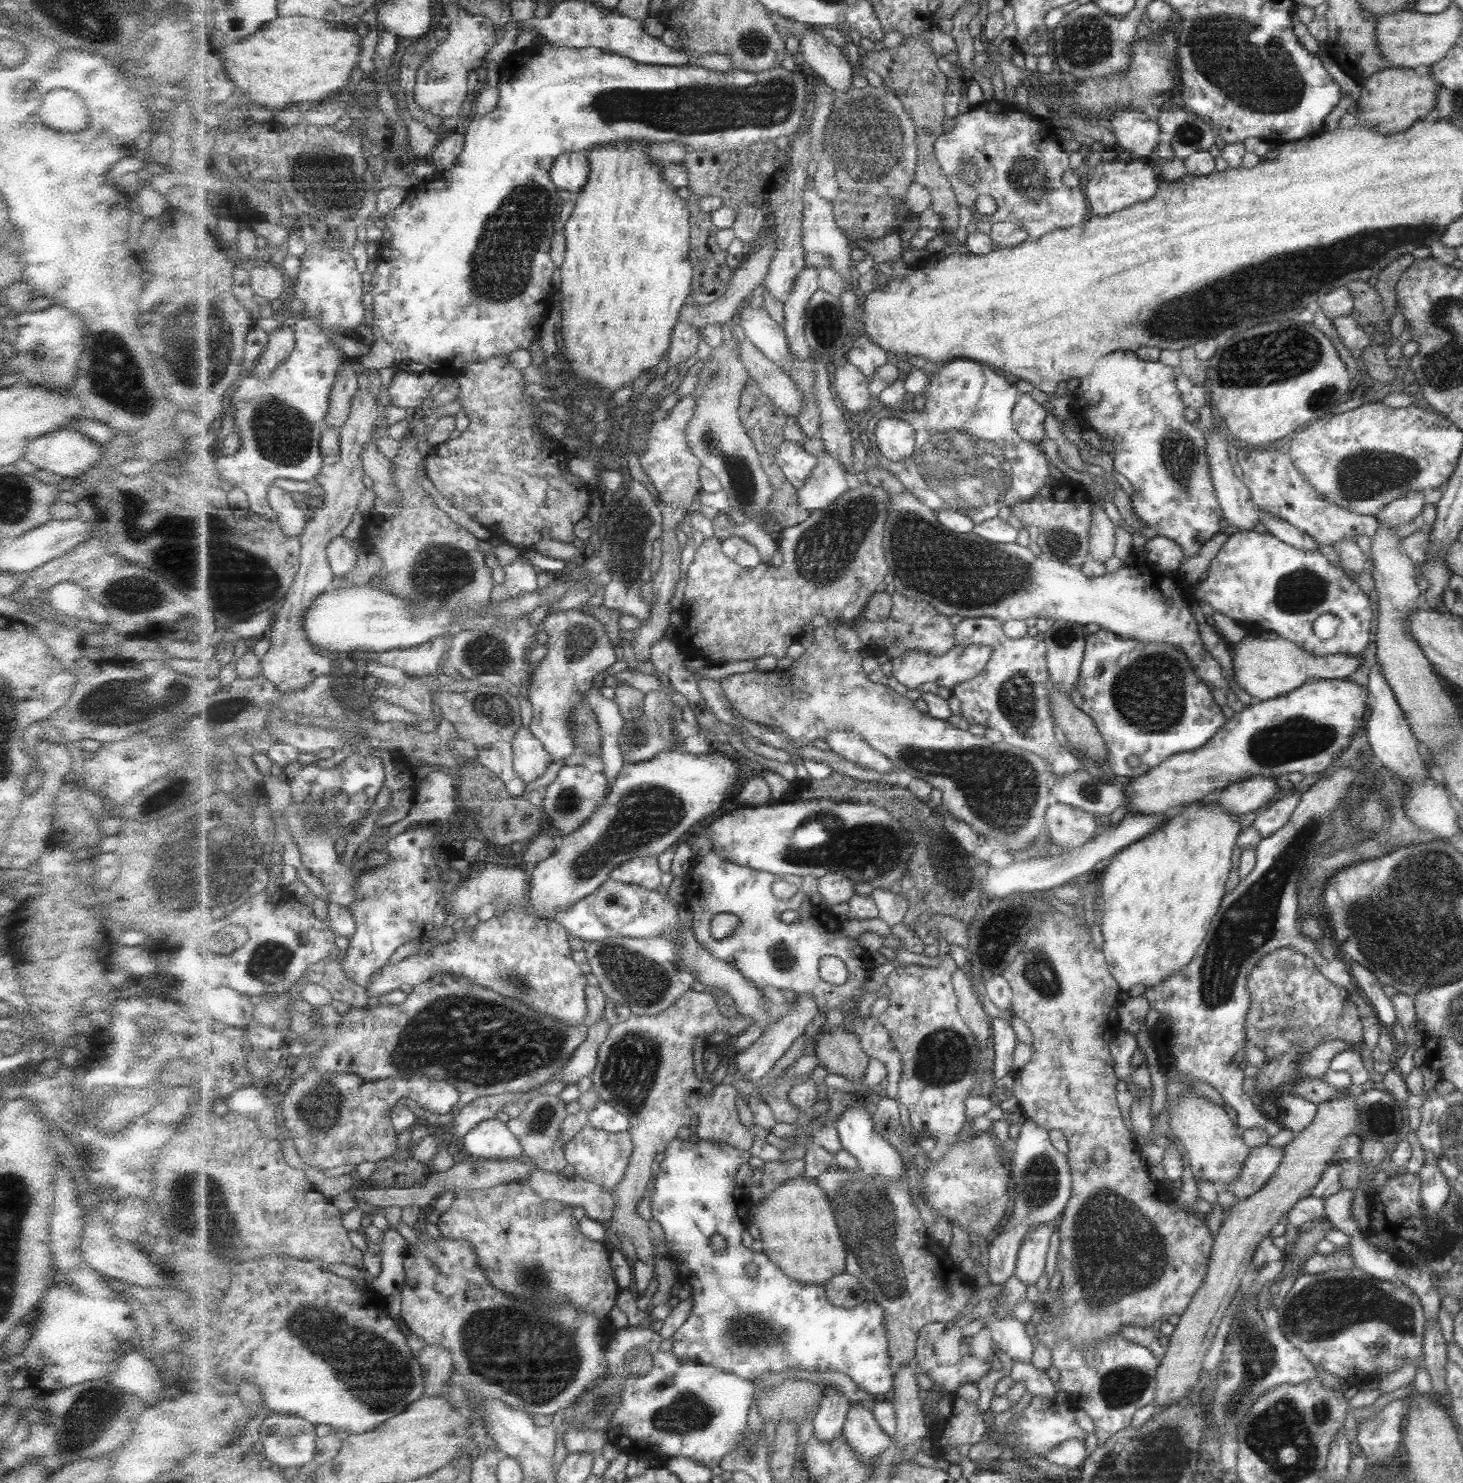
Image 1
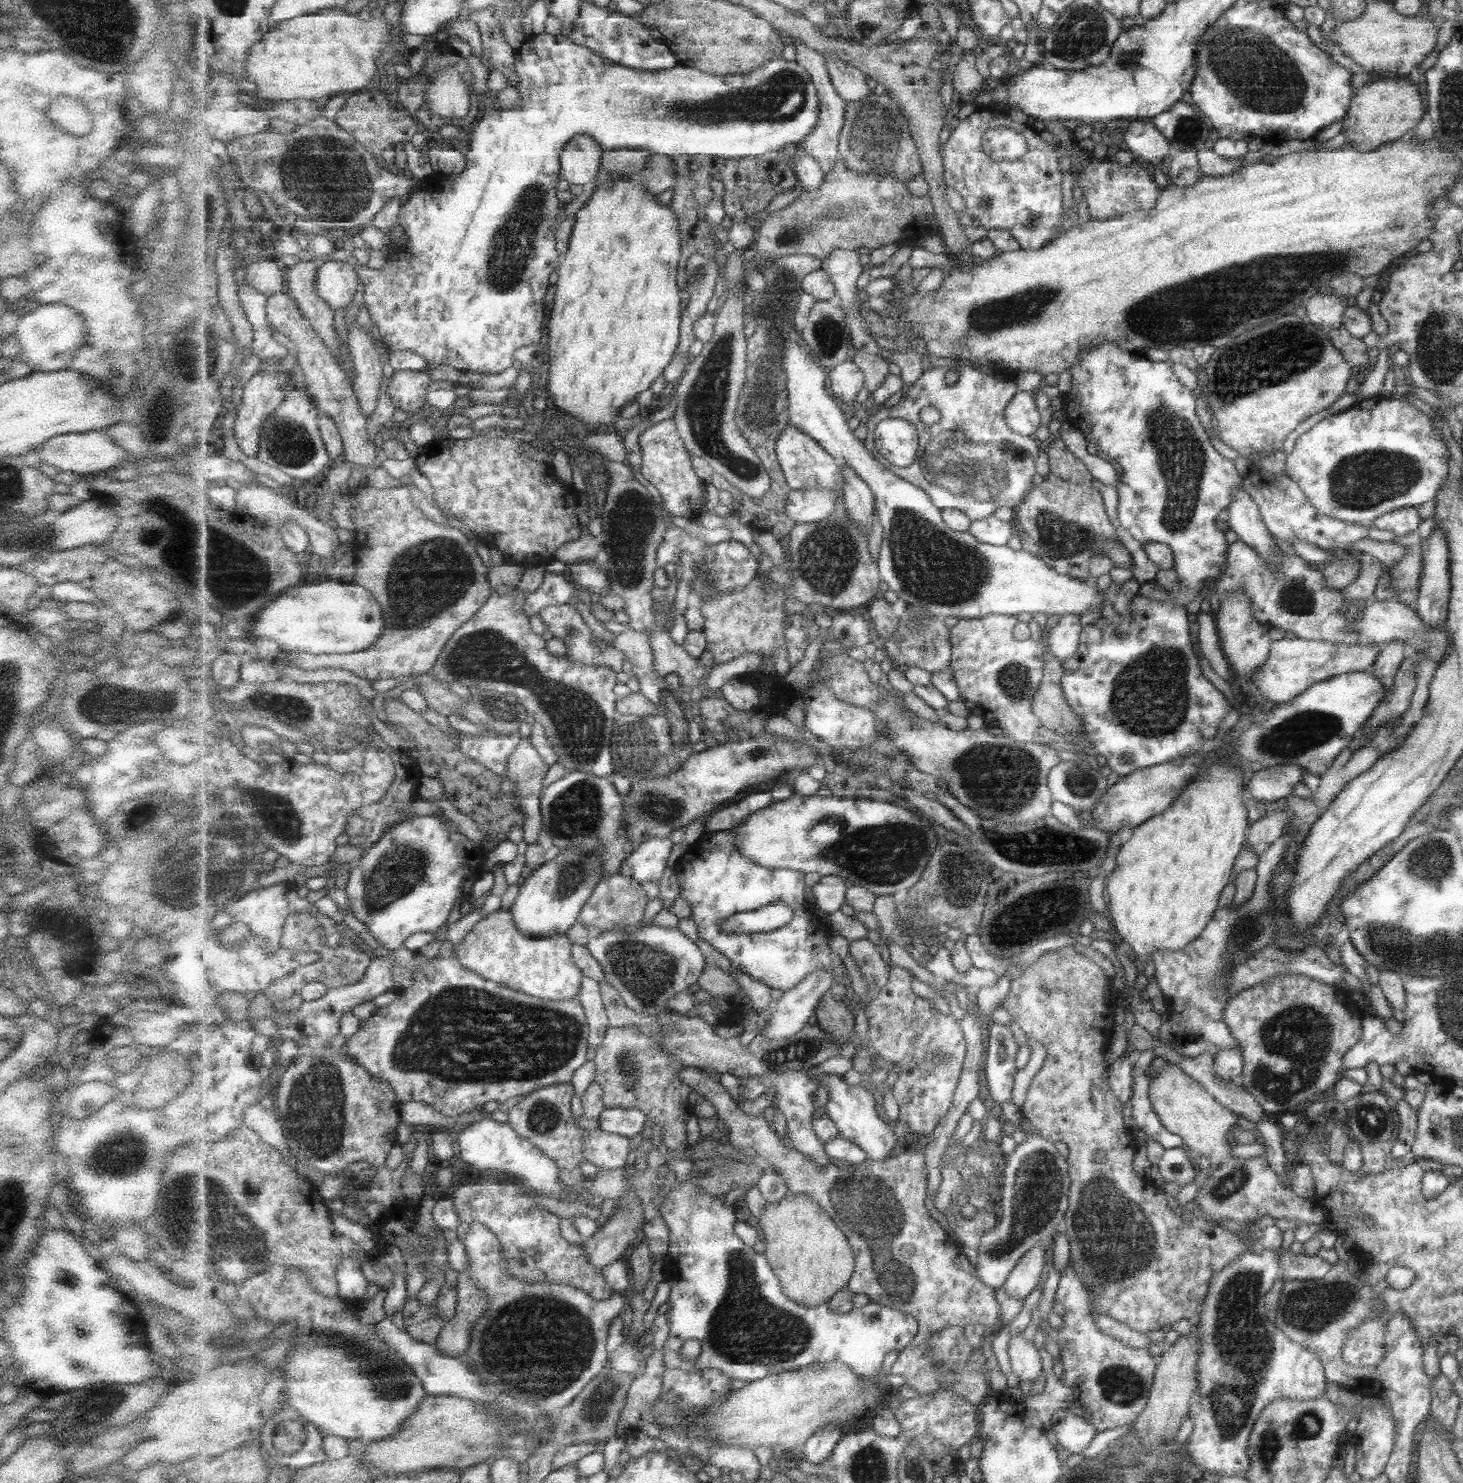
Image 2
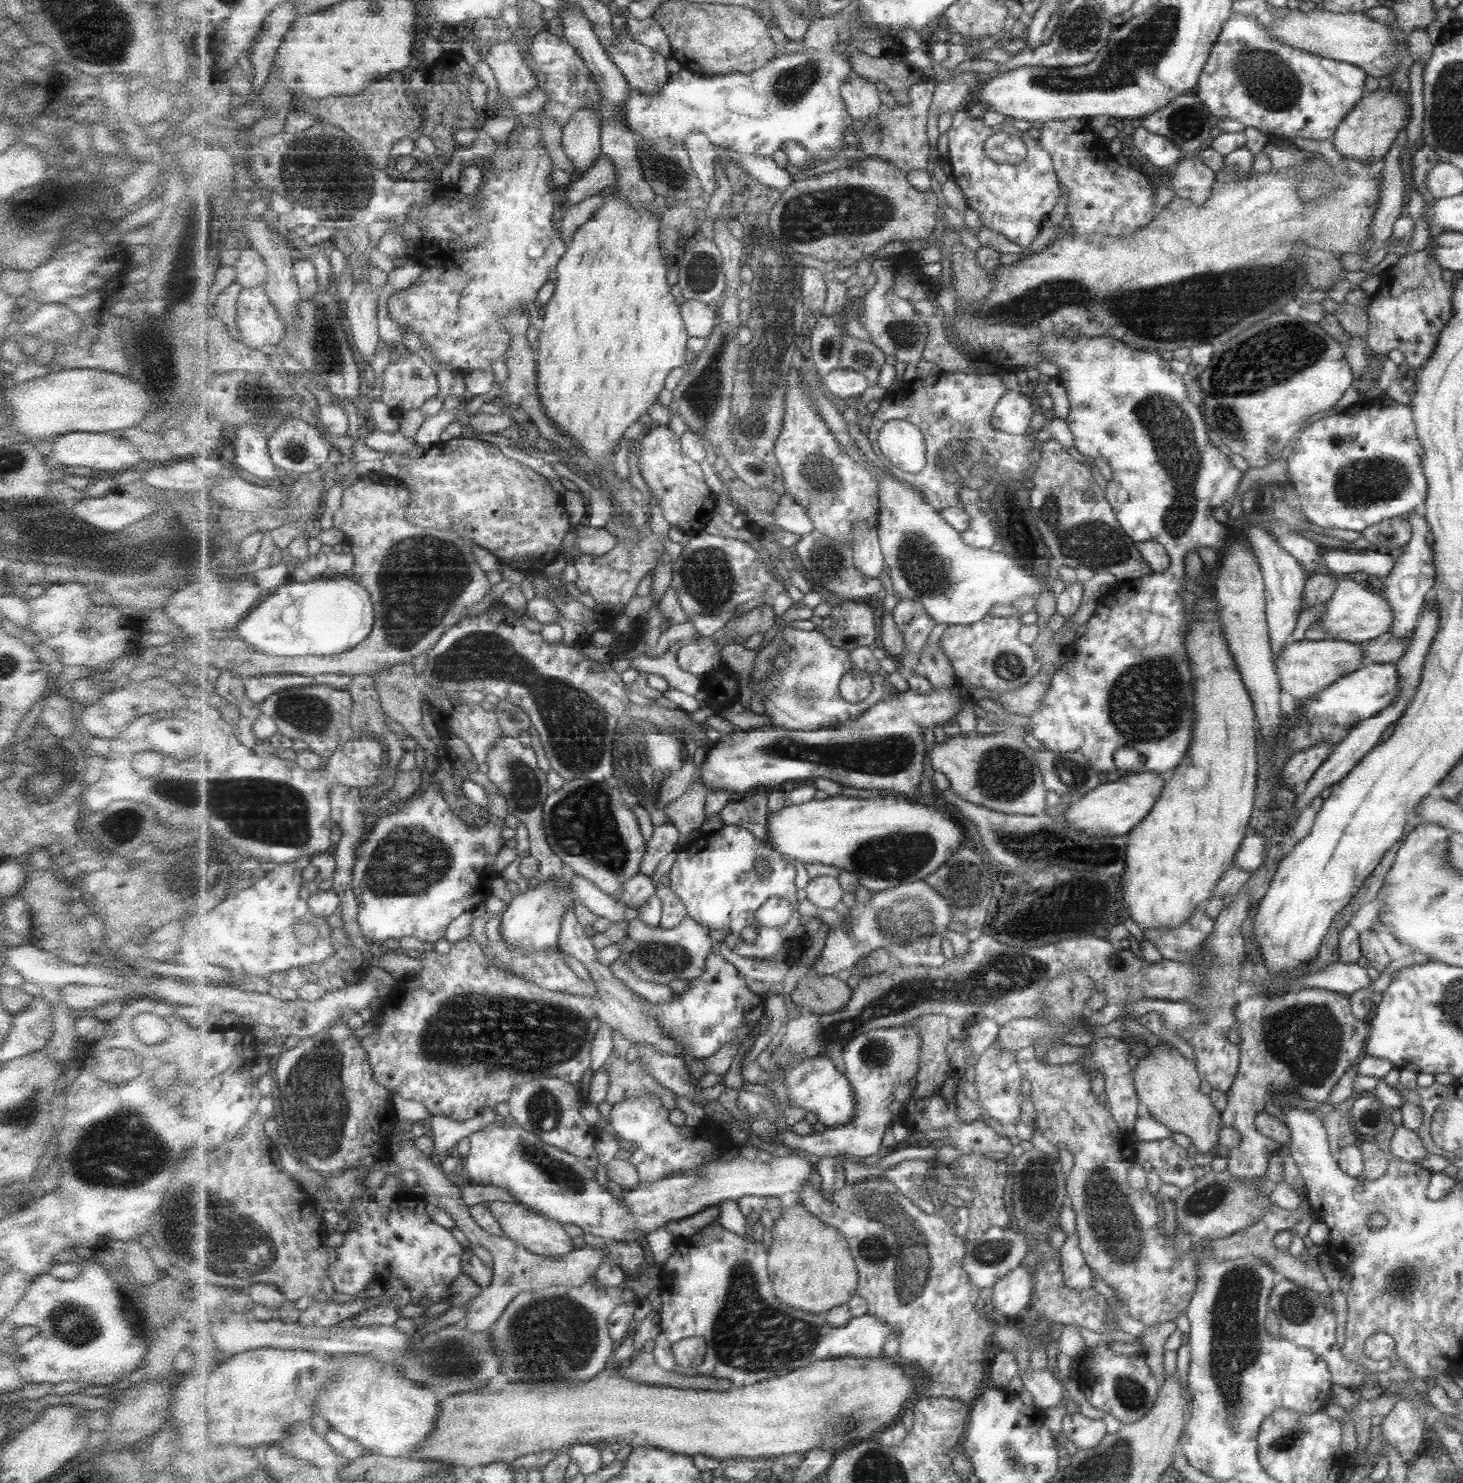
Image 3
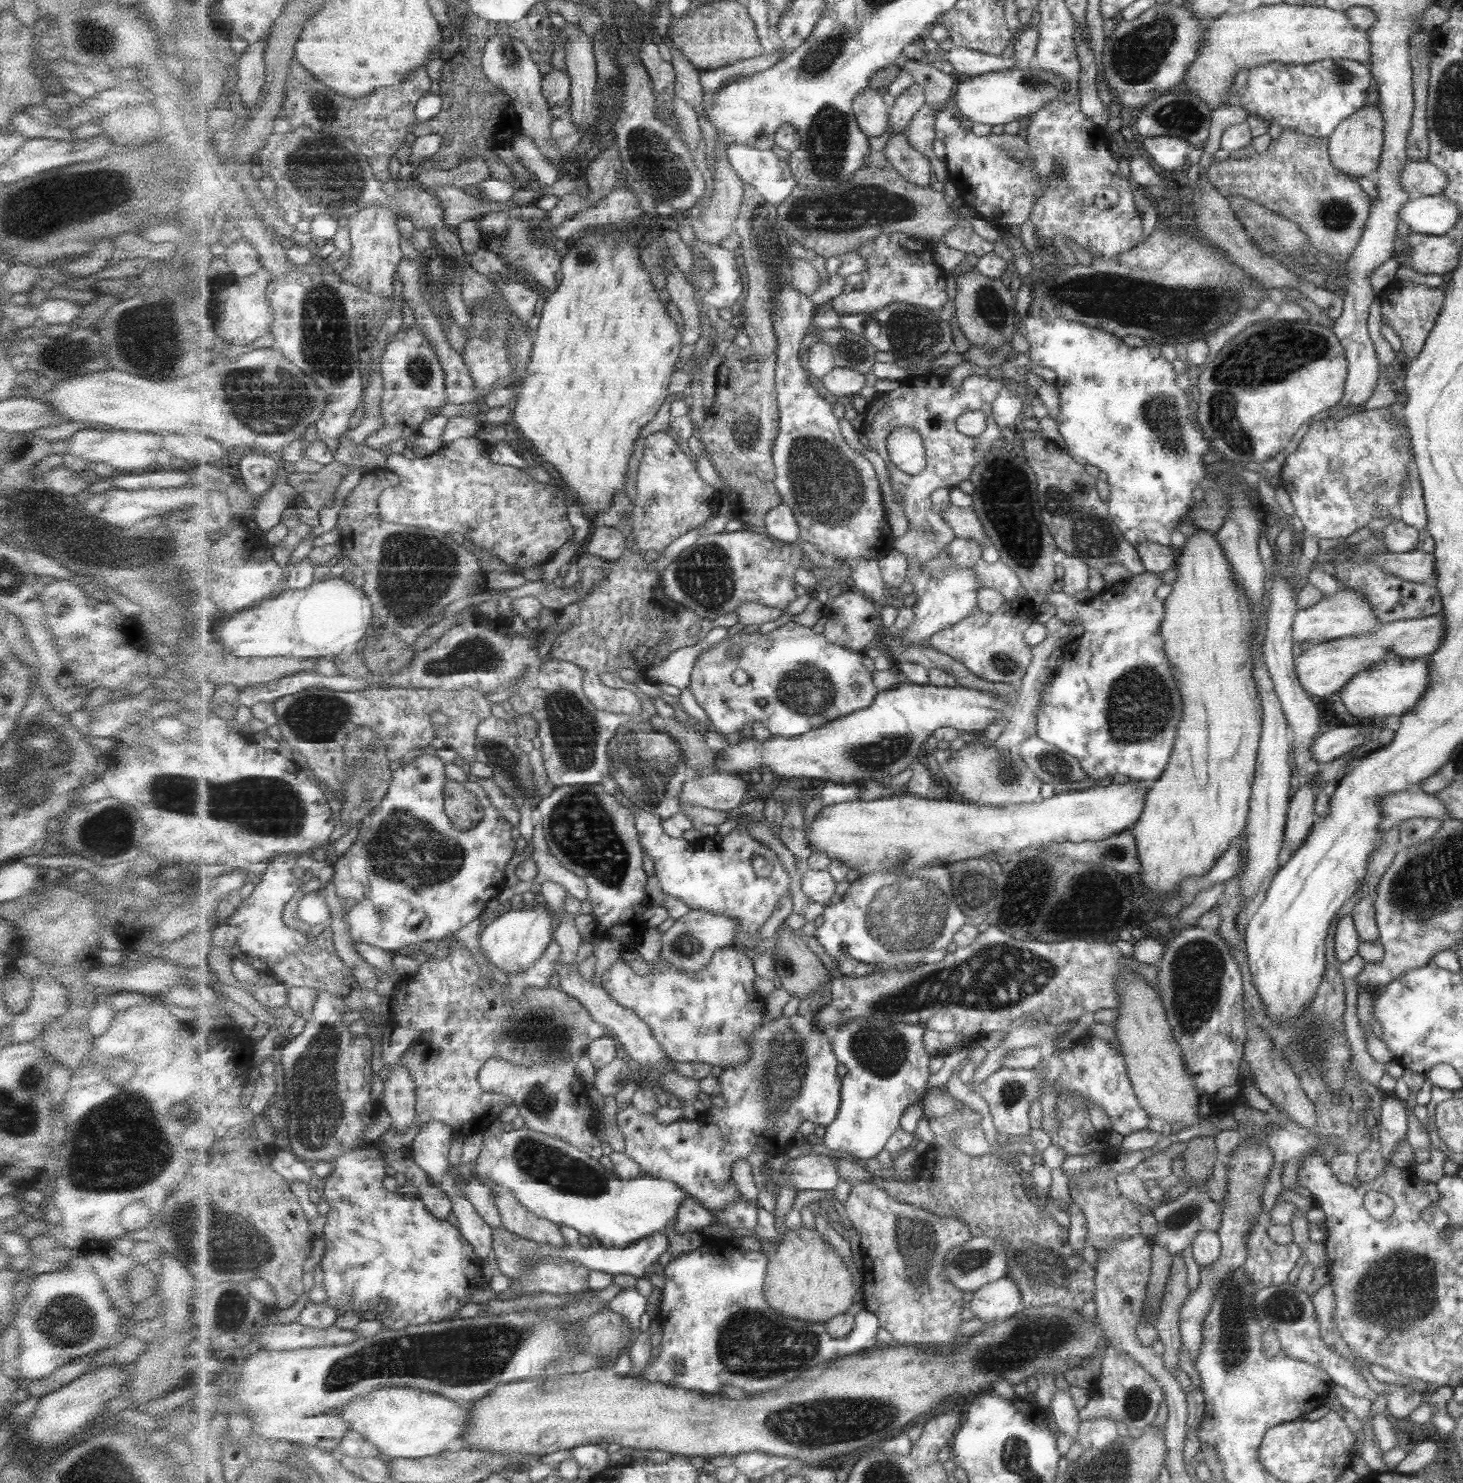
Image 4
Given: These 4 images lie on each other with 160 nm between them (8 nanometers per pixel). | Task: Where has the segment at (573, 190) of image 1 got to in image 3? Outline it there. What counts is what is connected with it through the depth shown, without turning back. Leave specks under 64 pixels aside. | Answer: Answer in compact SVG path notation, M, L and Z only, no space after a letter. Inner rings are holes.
M579 109L564 126L562 146L573 166L587 172L602 156L602 118L593 109Z

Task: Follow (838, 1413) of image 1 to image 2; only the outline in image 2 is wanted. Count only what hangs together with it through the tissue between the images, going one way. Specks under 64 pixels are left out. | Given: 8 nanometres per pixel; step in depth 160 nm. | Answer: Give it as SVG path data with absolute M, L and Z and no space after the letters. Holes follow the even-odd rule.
M836 1424L823 1428L811 1437L802 1449L805 1460L817 1465L823 1464L834 1455L835 1448L842 1438L842 1430Z

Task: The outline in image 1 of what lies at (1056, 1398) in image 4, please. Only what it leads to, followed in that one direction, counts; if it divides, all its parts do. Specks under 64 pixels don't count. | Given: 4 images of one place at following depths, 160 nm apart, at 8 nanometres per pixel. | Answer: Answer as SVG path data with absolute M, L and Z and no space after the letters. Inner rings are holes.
M994 1312L984 1322L991 1332L993 1341L1001 1349L1003 1358L1009 1357L1010 1360L1027 1364L1032 1362L1035 1346L1023 1322L1011 1316L1005 1316L999 1320L997 1316L994 1316Z

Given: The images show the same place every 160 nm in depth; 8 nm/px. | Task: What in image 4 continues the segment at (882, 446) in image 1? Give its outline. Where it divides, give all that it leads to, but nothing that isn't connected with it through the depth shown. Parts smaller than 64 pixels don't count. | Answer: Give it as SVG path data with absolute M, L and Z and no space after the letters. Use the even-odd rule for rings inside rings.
M901 427L891 433L887 444L891 460L903 472L915 476L926 467L926 446L919 432Z

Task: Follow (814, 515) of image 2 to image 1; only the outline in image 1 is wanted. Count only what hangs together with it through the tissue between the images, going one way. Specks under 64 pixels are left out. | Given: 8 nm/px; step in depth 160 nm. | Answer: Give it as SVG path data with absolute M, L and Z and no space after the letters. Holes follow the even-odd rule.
M826 451L823 455L819 454L819 458L816 469L806 480L803 488L798 490L799 503L803 509L809 511L831 507L849 491L849 474L843 465L826 454Z

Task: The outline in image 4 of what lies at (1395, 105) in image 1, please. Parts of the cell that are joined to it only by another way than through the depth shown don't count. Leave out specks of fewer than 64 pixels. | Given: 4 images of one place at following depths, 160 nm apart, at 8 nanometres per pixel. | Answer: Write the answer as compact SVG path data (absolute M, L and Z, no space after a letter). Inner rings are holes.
M1365 104L1347 118L1344 118L1326 136L1326 149L1329 161L1339 172L1352 179L1359 176L1372 176L1379 163L1383 146L1383 119L1377 106Z

